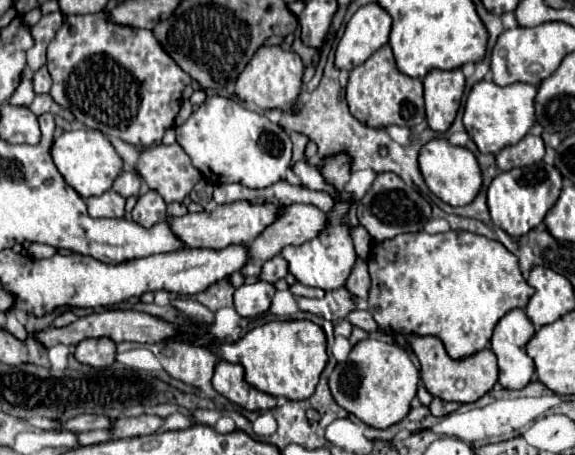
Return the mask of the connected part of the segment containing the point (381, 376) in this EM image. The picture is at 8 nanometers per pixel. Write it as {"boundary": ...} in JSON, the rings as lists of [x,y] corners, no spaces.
{"boundary":[[[377,339],[359,341],[351,349],[349,359],[337,363],[335,371],[329,377],[329,387],[335,403],[375,429],[387,429],[405,419],[417,393],[417,383],[419,371],[411,363],[409,353],[397,343],[383,343]]]}

